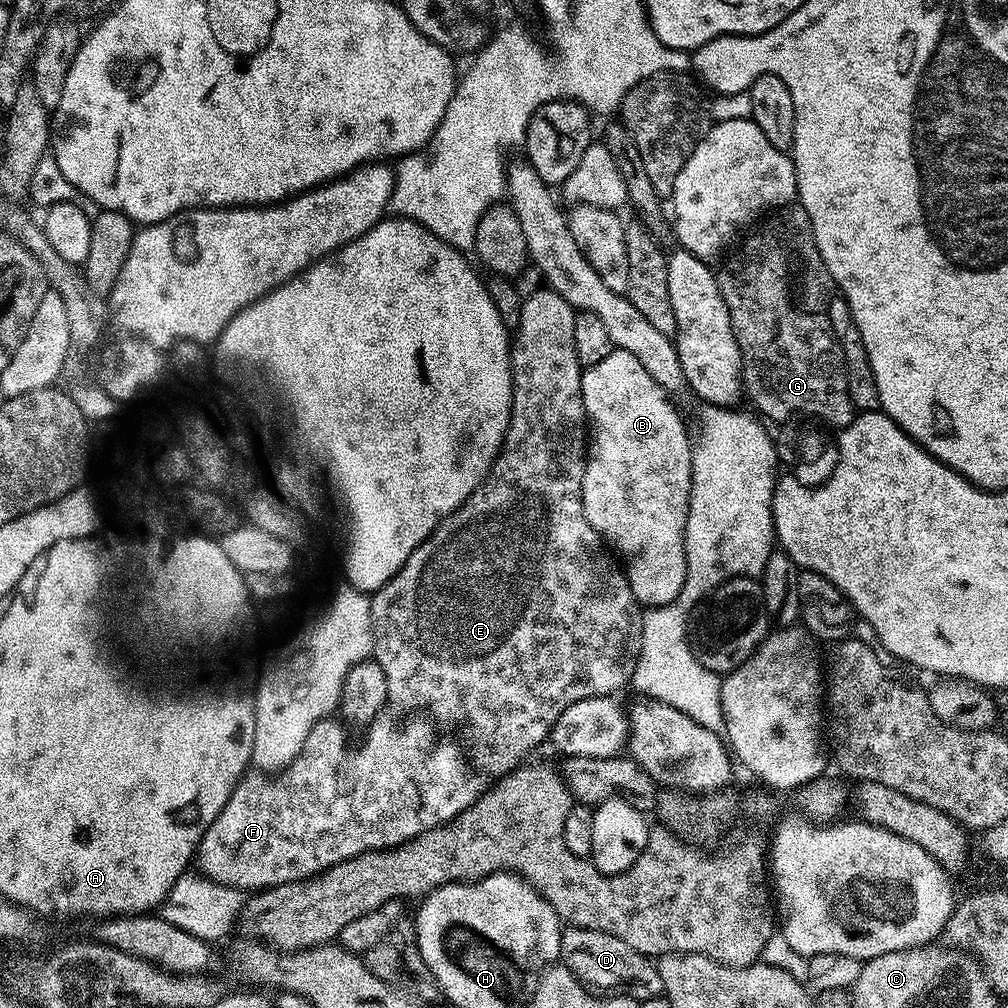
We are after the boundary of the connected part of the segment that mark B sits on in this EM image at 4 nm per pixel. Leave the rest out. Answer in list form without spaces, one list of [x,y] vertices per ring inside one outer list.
[[[621,348],[615,349],[602,362],[589,364],[583,369],[584,377],[582,378],[582,402],[584,403],[584,415],[586,417],[587,427],[590,429],[590,451],[587,453],[584,462],[584,477],[582,478],[582,510],[586,514],[586,522],[594,526],[594,530],[608,545],[609,549],[618,553],[622,561],[622,567],[628,573],[630,590],[634,590],[634,598],[645,609],[661,608],[674,598],[682,590],[686,582],[686,550],[684,549],[684,531],[686,530],[686,518],[688,517],[688,507],[690,506],[690,486],[692,485],[692,446],[693,441],[690,439],[690,432],[684,429],[684,420],[680,417],[678,409],[672,405],[673,397],[646,374],[646,366]]]

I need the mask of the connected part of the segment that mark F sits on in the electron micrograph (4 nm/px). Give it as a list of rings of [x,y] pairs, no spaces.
[[[423,715],[414,720],[408,720],[405,724],[380,724],[373,722],[367,725],[364,741],[357,748],[351,748],[348,745],[349,729],[345,727],[339,719],[329,718],[319,720],[310,730],[310,738],[302,746],[302,750],[293,758],[291,764],[282,772],[272,775],[253,774],[245,775],[239,786],[234,790],[234,794],[226,802],[226,806],[214,818],[214,822],[206,830],[206,834],[200,840],[198,849],[198,864],[200,860],[199,871],[208,879],[213,880],[216,884],[224,884],[228,888],[238,888],[241,890],[263,890],[273,888],[279,884],[293,884],[299,880],[310,880],[332,868],[335,864],[346,862],[363,852],[383,852],[391,848],[399,848],[401,844],[408,843],[409,840],[415,839],[416,836],[428,832],[432,828],[438,828],[452,823],[453,820],[463,816],[468,807],[480,799],[482,787],[478,781],[472,777],[474,773],[473,765],[464,757],[464,752],[452,740],[436,740],[437,725],[431,719],[423,720]]]

